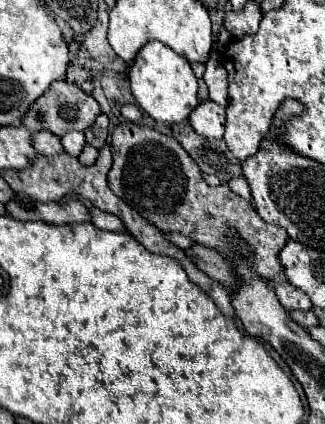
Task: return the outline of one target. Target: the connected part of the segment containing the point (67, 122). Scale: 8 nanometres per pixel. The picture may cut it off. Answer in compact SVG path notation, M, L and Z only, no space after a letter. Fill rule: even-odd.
M64 80L64 82L54 82L54 86L50 86L50 90L46 94L42 94L42 98L38 98L38 102L34 102L34 106L22 118L22 124L32 134L40 132L40 130L48 130L48 132L52 132L56 136L62 136L62 134L66 134L70 130L84 132L88 126L94 124L98 114L100 114L98 102L90 94L82 92L78 86Z

